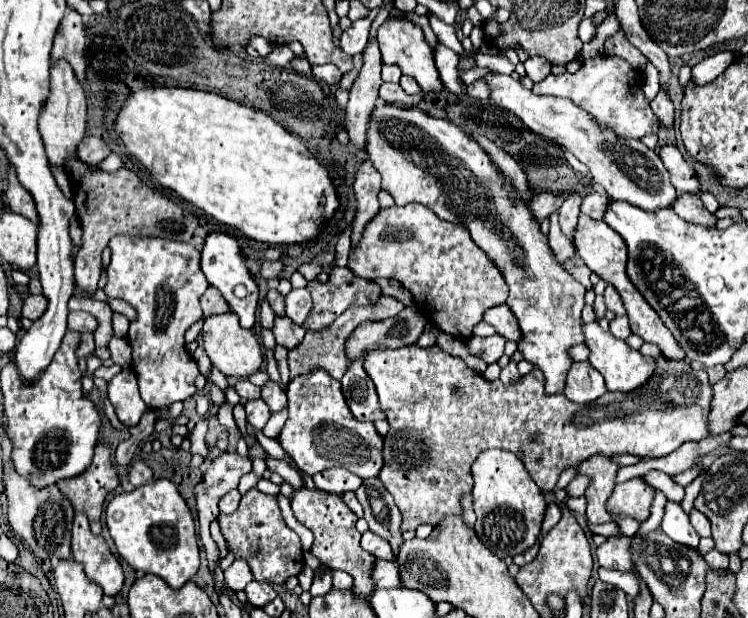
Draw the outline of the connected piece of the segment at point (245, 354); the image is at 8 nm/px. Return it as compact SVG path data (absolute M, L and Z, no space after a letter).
M228 311L222 315L210 315L204 319L204 351L210 357L212 365L222 371L226 377L248 377L250 373L256 373L262 363L262 347L256 339L256 335L250 329L242 329L236 313Z

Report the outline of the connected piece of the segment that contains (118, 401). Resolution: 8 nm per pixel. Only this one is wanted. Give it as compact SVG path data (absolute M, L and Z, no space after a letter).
M122 369L108 381L108 397L116 409L116 417L124 425L136 425L146 411L152 411L138 393L136 375L132 369Z

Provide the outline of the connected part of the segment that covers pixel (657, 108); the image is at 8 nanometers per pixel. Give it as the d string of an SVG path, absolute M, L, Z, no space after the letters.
M660 89L660 93L656 95L656 99L650 103L654 115L658 117L658 121L662 123L662 127L666 131L674 129L674 107L672 107L672 101L668 99L668 95Z

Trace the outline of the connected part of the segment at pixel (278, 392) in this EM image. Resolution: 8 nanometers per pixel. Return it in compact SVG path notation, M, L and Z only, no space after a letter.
M268 381L266 385L262 385L262 399L268 403L272 413L286 407L286 393L280 389L276 381Z

